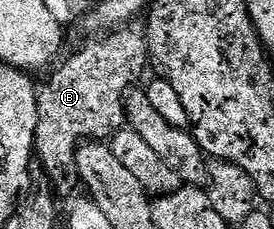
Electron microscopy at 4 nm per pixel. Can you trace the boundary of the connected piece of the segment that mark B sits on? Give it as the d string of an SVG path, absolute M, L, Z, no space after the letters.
M128 23L114 31L104 32L96 41L81 46L67 62L65 61L50 74L52 77L41 85L35 103L37 131L33 153L51 181L56 198L59 199L69 196L75 188L80 188L81 182L77 171L79 146L89 141L106 142L127 125L127 95L140 84L139 76L149 69L147 30L142 24Z

